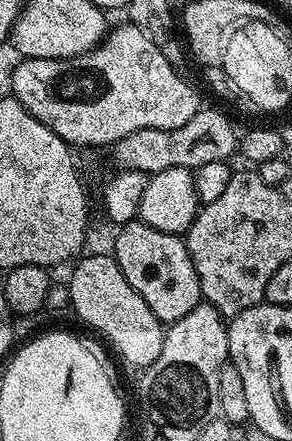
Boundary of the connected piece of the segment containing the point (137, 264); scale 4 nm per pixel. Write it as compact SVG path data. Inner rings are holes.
M139 218L120 225L116 232L111 255L119 270L123 270L123 278L127 278L131 290L135 290L139 298L147 302L151 314L155 314L162 325L173 324L183 318L183 314L195 310L195 306L202 303L199 274L195 274L191 254L180 235L155 230Z

